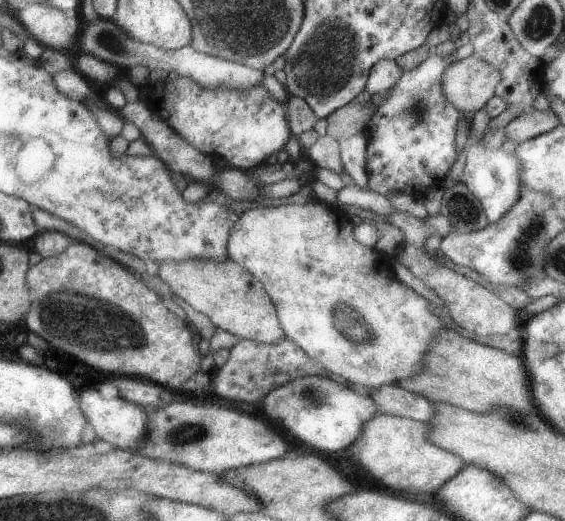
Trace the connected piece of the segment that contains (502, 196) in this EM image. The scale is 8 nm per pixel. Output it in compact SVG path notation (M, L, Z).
M480 141L471 145L465 153L465 166L460 175L460 181L463 182L474 197L481 204L483 213L486 215L488 223L496 222L518 199L520 192L520 181L518 180L521 171L519 162L513 151L504 151L501 147L489 149L483 146Z

